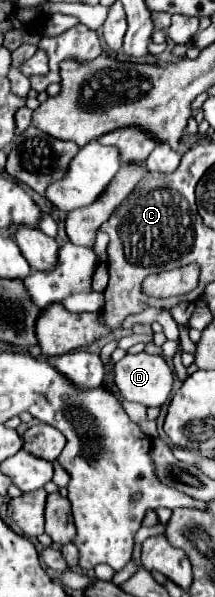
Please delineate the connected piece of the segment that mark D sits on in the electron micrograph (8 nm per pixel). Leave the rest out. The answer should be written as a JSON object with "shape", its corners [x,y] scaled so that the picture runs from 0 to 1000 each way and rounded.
{"shape":[[[591,593],[535,610],[535,640],[572,667],[665,680],[758,680],[805,650],[805,620],[758,596]]]}

